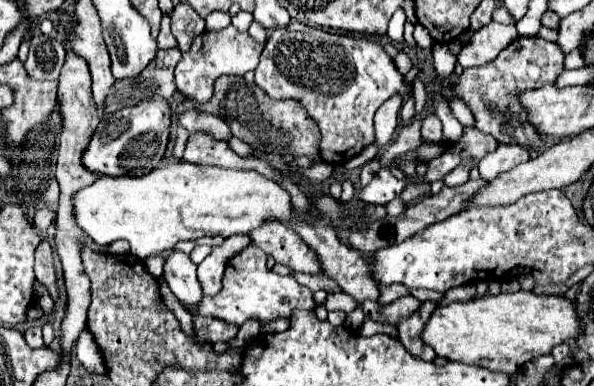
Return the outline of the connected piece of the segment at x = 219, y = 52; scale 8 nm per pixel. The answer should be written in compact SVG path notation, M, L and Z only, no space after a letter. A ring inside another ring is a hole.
M228 25L226 29L220 29L220 31L204 29L204 33L194 37L190 51L182 53L182 59L176 65L178 91L196 99L198 103L210 101L214 91L214 81L222 75L242 77L246 71L254 71L262 49L264 45L256 43L248 31L238 31L234 25Z

